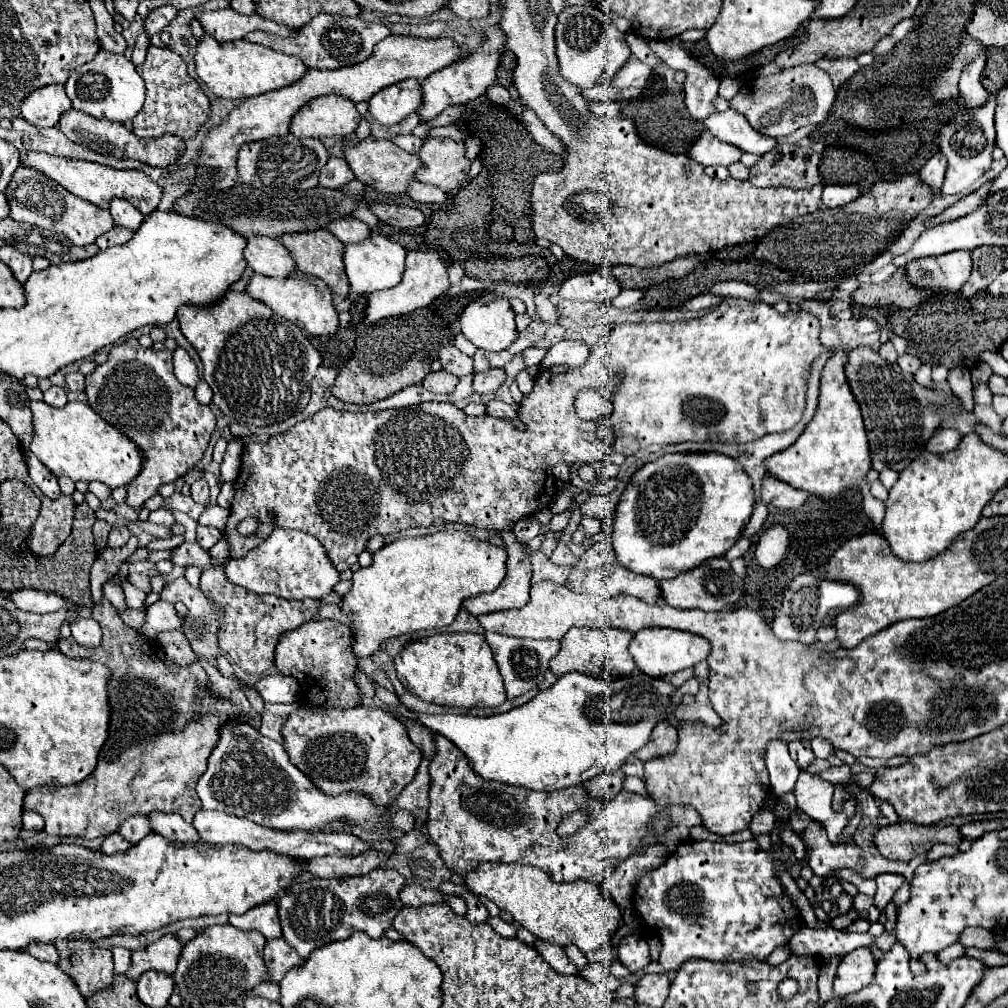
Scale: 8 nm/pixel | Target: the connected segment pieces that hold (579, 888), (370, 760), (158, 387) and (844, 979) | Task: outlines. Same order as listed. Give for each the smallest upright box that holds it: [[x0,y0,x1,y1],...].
[[464,862,620,954],[282,706,420,808],[86,338,216,508],[834,948,876,998]]

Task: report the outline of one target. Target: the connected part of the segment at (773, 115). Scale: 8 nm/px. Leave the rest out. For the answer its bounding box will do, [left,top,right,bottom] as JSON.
[730,64,836,138]

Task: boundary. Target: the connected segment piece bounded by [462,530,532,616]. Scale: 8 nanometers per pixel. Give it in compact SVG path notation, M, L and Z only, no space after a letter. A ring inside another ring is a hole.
M512 530L502 532L502 538L508 550L506 576L494 592L486 596L474 596L462 604L472 616L482 616L500 610L514 610L528 604L530 578L532 578L530 558L524 552L524 544L516 542Z

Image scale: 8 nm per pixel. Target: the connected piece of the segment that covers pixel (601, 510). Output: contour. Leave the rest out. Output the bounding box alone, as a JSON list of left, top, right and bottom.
[580,494,616,522]

